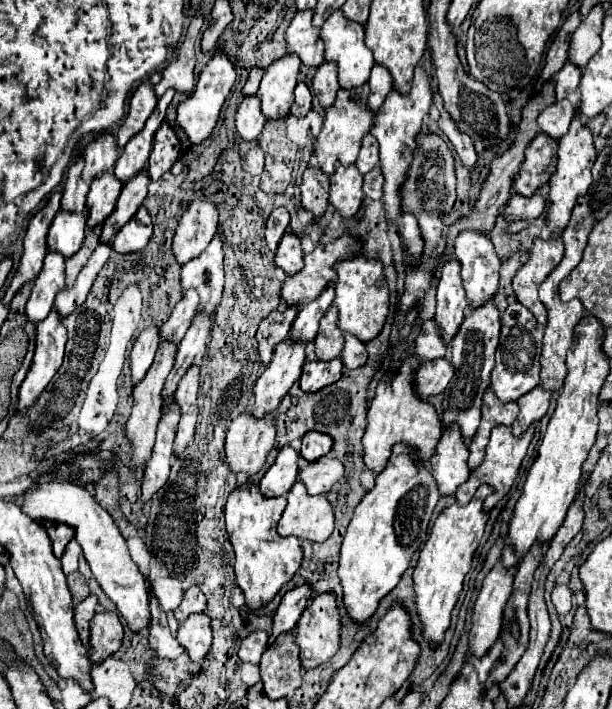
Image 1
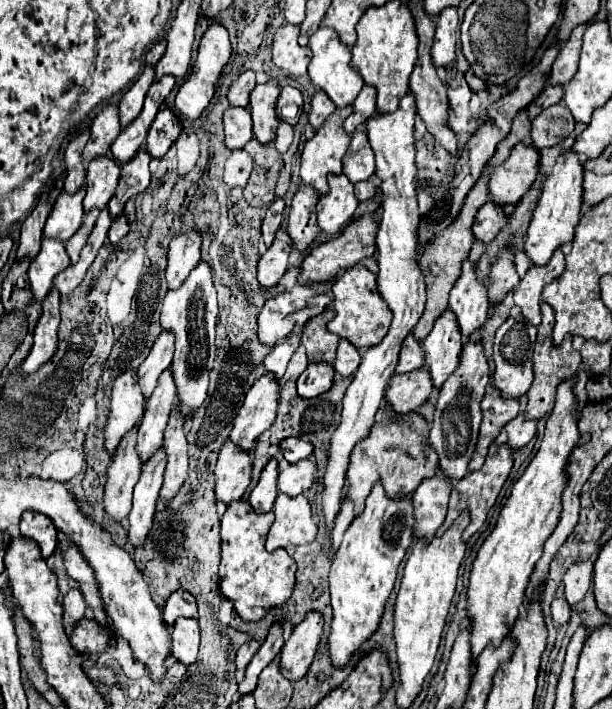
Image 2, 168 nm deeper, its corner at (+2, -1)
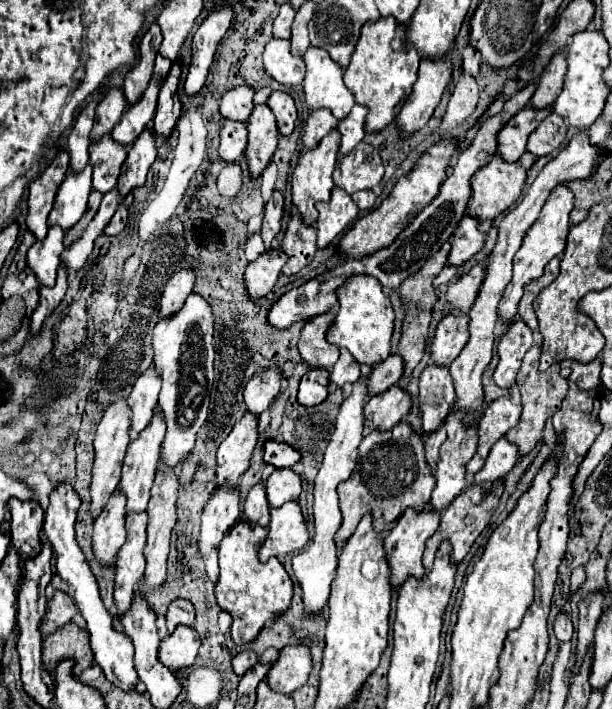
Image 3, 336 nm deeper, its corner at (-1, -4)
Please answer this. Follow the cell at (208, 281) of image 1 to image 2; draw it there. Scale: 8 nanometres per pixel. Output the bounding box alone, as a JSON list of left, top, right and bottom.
[160,261,218,419]

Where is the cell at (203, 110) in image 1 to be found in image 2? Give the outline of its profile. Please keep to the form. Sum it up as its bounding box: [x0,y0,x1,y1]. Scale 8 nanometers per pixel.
[176,23,230,119]

